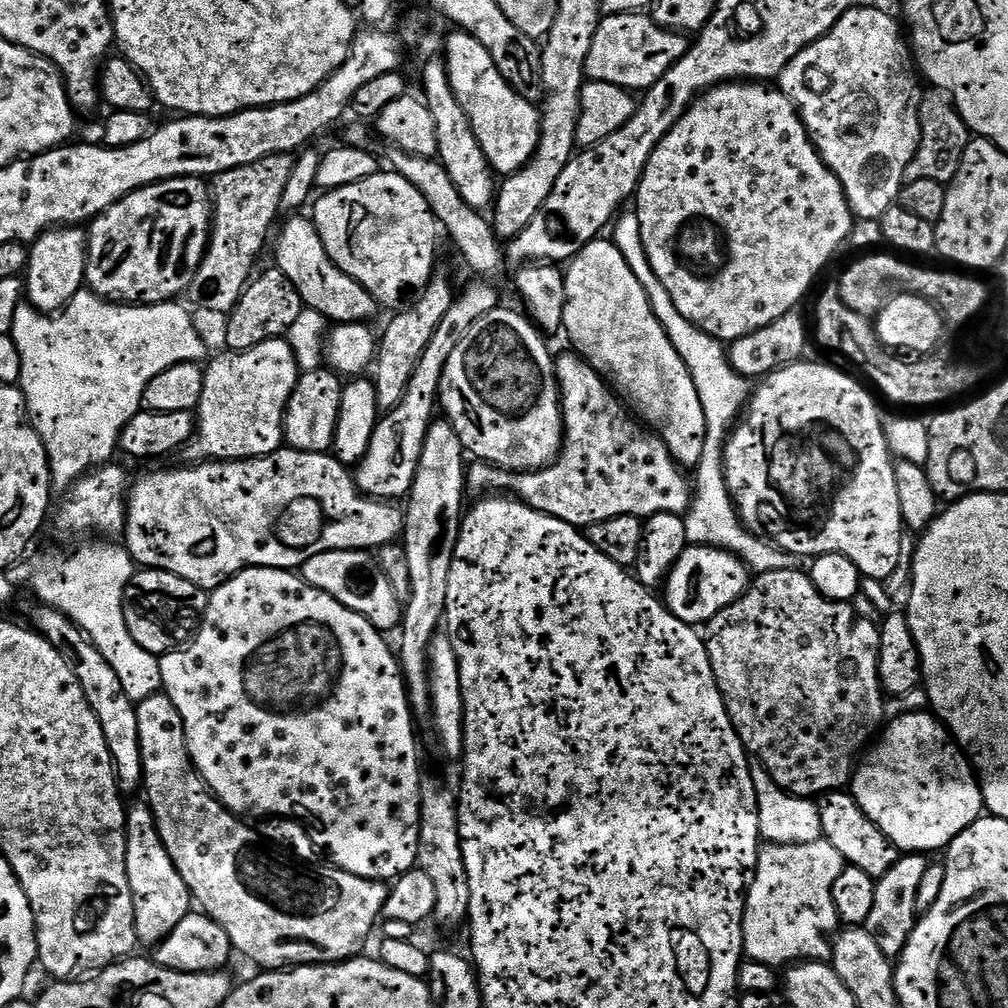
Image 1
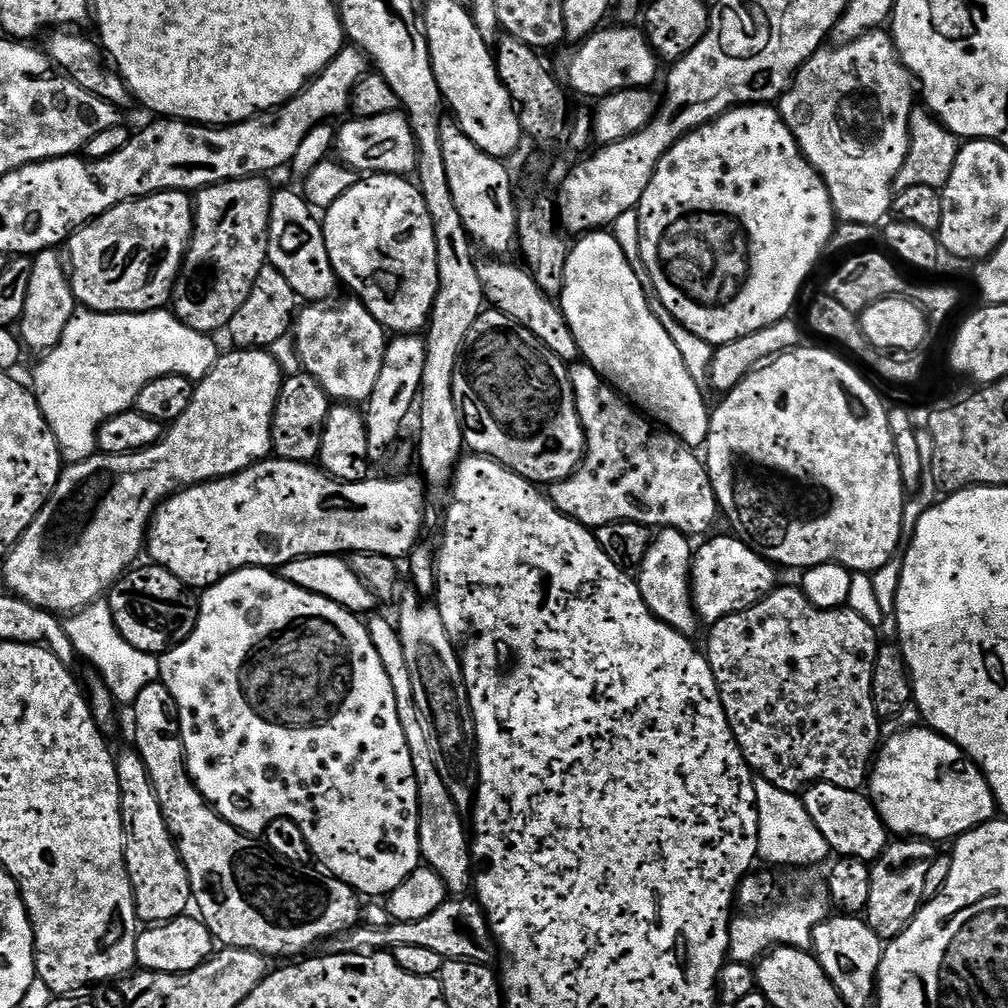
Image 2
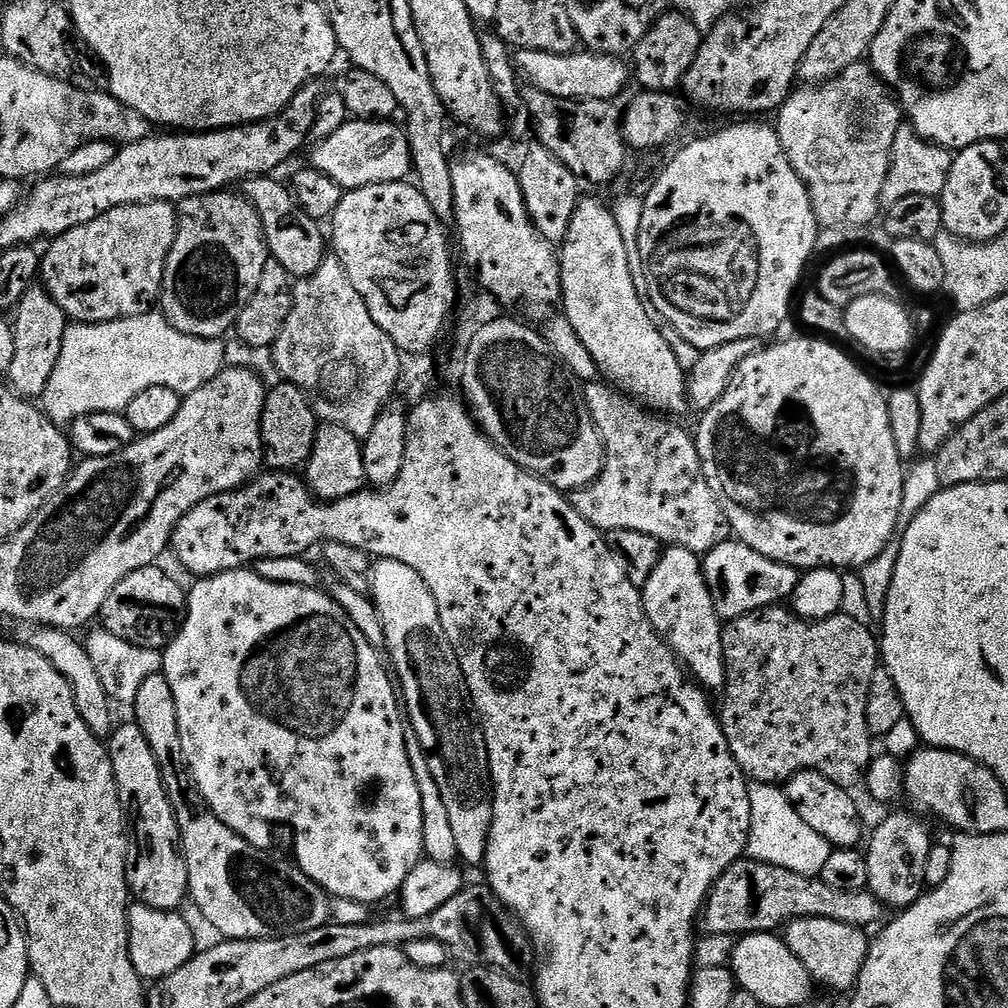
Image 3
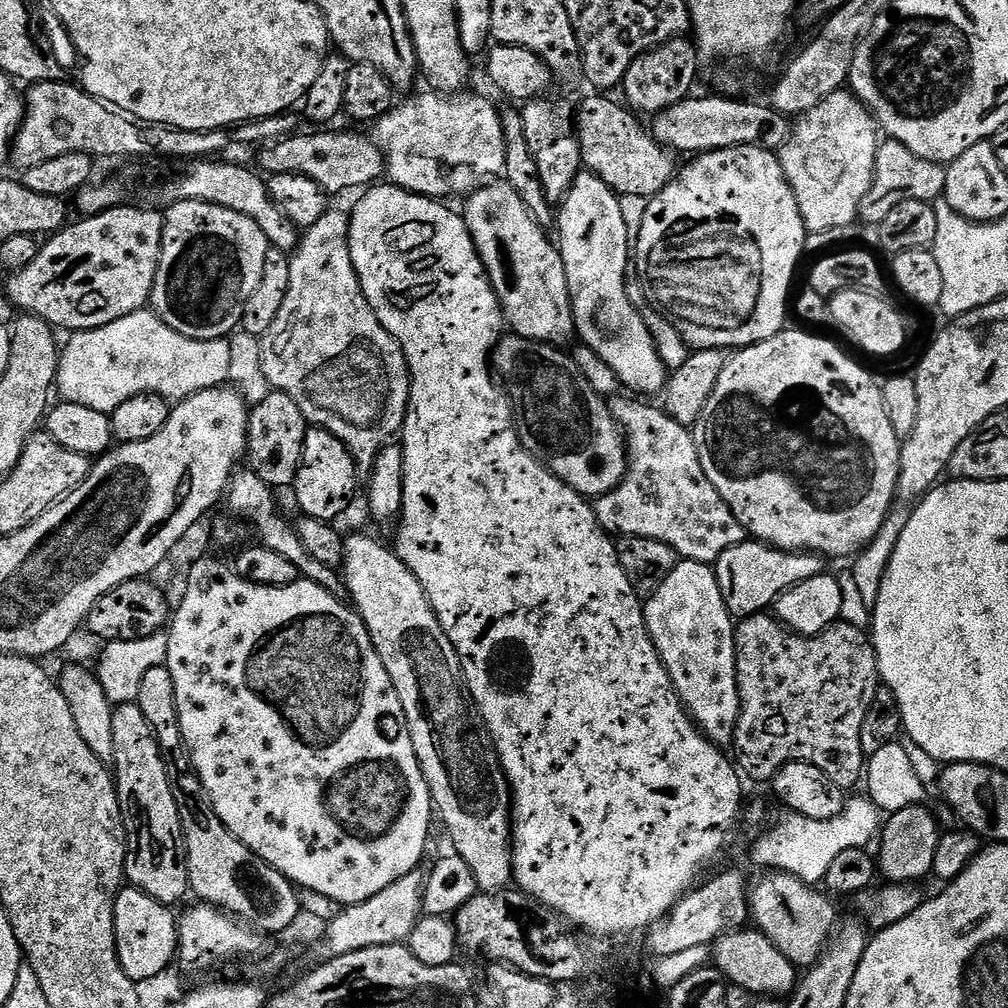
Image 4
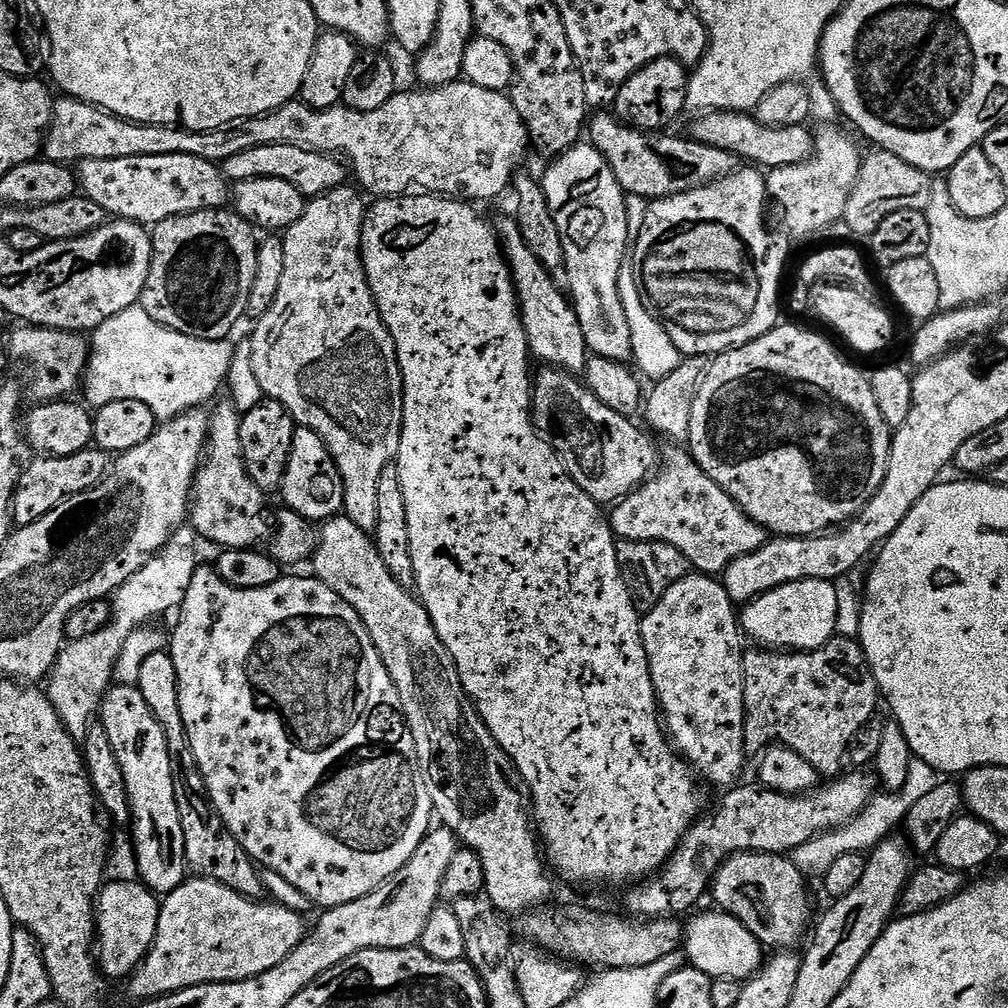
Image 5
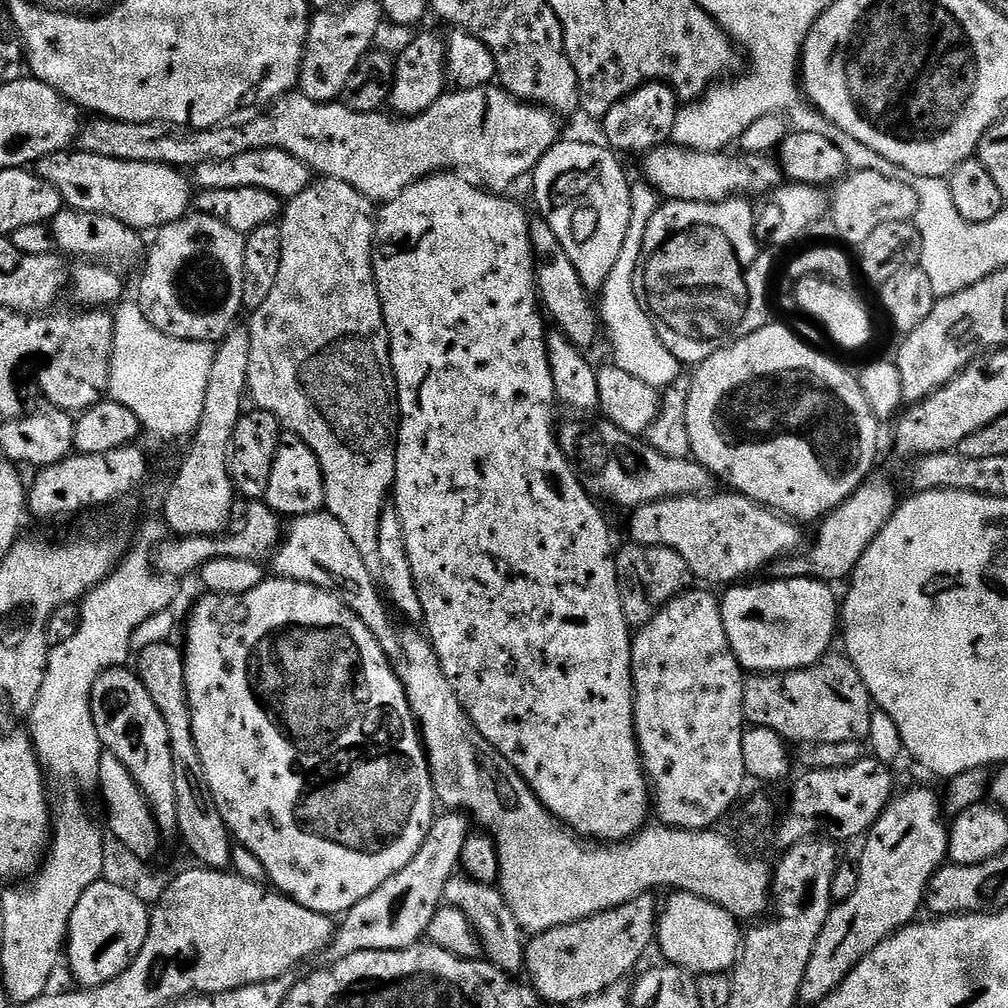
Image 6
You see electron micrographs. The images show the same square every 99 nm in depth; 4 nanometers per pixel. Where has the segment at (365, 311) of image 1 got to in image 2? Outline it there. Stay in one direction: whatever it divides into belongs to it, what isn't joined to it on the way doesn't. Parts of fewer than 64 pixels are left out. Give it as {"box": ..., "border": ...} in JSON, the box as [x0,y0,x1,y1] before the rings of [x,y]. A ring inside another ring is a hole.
{"box":[268,191,338,302],"border":[[[277,191],[273,195],[268,227],[268,264],[294,286],[301,301],[328,302],[338,289],[336,271],[330,262],[330,254],[326,254],[323,223],[299,191]]]}

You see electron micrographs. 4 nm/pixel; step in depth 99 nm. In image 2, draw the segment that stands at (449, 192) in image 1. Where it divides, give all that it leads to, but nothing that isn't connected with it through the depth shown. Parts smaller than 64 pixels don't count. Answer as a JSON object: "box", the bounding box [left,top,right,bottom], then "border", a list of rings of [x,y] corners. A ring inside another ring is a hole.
{"box":[478,258,581,362],"border":[[[484,258],[478,263],[478,278],[482,278],[482,290],[484,291],[485,301],[495,311],[506,314],[514,322],[518,322],[518,326],[522,326],[526,330],[530,330],[530,334],[534,334],[534,338],[538,338],[538,342],[542,342],[542,346],[546,346],[546,350],[554,353],[559,360],[565,362],[576,362],[581,359],[580,347],[574,338],[574,334],[570,330],[570,326],[564,317],[564,311],[560,309],[559,303],[553,297],[546,295],[538,286],[538,282],[534,282],[532,273],[528,271],[527,267],[514,264],[504,264],[508,262],[501,262],[496,258]]]}

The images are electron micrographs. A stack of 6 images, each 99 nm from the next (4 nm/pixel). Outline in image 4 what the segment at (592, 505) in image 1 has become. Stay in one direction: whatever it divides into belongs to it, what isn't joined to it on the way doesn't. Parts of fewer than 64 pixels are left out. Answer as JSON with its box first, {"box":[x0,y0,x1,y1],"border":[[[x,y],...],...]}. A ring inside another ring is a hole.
{"box":[595,394,746,565],"border":[[[628,394],[611,397],[612,416],[624,433],[624,443],[628,449],[628,469],[617,488],[607,492],[605,496],[595,497],[596,520],[613,537],[654,538],[658,542],[666,542],[666,546],[670,546],[677,557],[715,565],[716,559],[726,550],[730,550],[730,546],[744,543],[746,533],[742,522],[734,518],[722,494],[714,490],[714,482],[706,478],[706,470],[702,470],[698,446],[689,425],[678,423],[663,407],[655,408],[644,400],[647,399],[633,398]]]}

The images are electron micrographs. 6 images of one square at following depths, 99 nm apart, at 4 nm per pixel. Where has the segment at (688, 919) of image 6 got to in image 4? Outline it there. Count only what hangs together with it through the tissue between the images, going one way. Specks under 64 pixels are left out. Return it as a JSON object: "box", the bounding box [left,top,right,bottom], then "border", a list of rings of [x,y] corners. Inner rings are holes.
{"box":[714,930,798,998],"border":[[[759,930],[729,932],[714,944],[714,964],[724,974],[728,984],[737,984],[753,994],[764,998],[784,998],[795,989],[798,983],[798,969],[790,963],[786,954],[770,942]]]}

